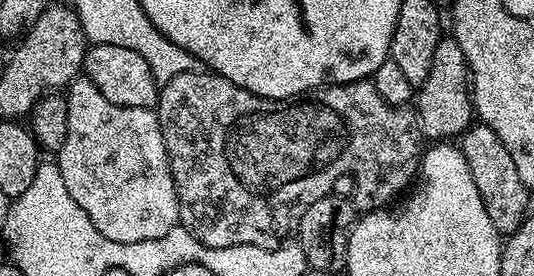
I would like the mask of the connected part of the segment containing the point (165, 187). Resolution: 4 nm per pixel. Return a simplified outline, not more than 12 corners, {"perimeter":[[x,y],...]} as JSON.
{"perimeter":[[72,80],[55,163],[95,230],[178,227],[156,111]]}

